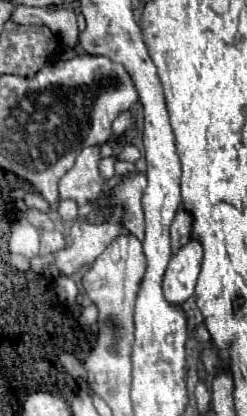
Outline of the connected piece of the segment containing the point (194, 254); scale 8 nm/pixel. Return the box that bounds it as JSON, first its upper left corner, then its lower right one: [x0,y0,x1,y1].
[163,239,203,305]

